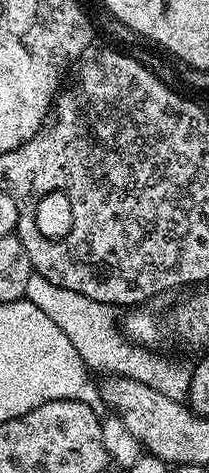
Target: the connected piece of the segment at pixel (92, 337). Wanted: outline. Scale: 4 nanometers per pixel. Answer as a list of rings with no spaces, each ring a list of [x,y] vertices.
[[[35,271],[30,274],[26,296],[67,334],[68,341],[72,342],[72,347],[80,354],[82,363],[89,370],[126,376],[148,385],[158,393],[166,394],[166,391],[162,391],[162,363],[170,362],[172,357],[141,344],[131,343],[121,329],[119,316],[118,319],[116,317],[117,308],[109,303],[94,301],[72,289],[53,285]]]

